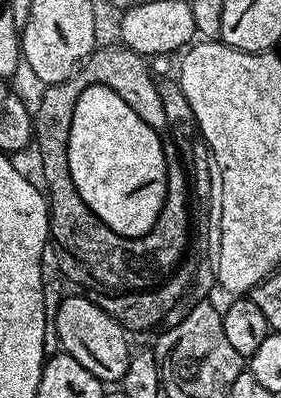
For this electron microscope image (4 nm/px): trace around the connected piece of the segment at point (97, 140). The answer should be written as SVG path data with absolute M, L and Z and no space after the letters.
M86 87L77 99L69 139L65 143L68 147L69 175L73 175L73 183L81 199L85 199L88 207L109 229L122 237L140 237L157 223L157 215L167 190L167 168L163 141L159 136L149 123L145 123L132 108L127 107L125 100L109 87Z

